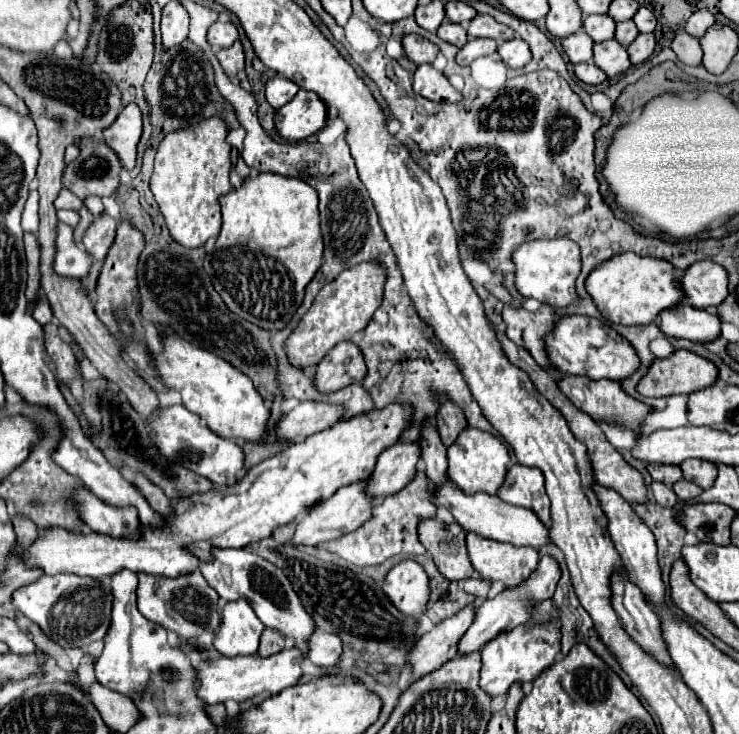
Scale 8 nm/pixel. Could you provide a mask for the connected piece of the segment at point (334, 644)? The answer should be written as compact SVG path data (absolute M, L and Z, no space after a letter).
M313 630L309 636L309 656L317 666L333 666L341 654L341 638Z

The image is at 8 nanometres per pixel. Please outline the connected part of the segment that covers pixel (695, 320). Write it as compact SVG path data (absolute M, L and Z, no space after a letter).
M683 300L661 312L661 330L671 338L687 338L693 342L711 342L721 336L721 318L713 310L695 308Z

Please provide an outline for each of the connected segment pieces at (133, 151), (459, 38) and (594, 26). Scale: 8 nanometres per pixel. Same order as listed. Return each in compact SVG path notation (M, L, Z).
M135 102L123 106L117 120L103 130L105 142L119 154L123 166L133 170L137 164L137 144L143 134L143 116Z
M445 20L445 22L439 26L437 36L443 38L445 42L455 44L457 48L461 48L461 46L467 42L467 30L465 30L461 24L453 24L453 22L449 22L449 20Z
M601 14L601 16L587 16L583 20L583 26L595 42L605 42L615 36L617 24L613 22L613 18L609 18L609 14Z

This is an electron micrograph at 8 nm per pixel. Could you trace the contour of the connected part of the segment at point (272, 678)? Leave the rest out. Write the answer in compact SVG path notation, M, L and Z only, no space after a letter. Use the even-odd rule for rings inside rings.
M299 648L281 650L281 652L271 654L267 658L253 654L249 658L221 658L219 656L215 660L199 662L199 666L197 666L197 674L201 678L199 694L207 704L219 704L229 698L243 702L243 700L249 700L249 698L261 694L261 692L279 694L281 690L295 686L301 680L303 662L305 662L305 656L301 654Z

